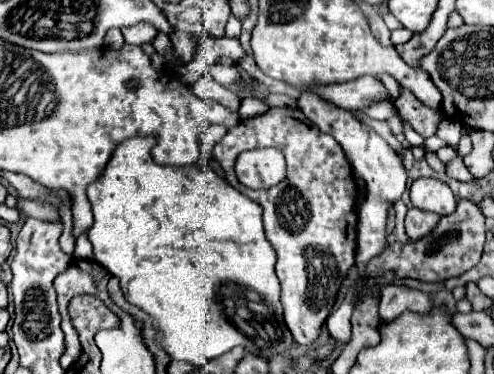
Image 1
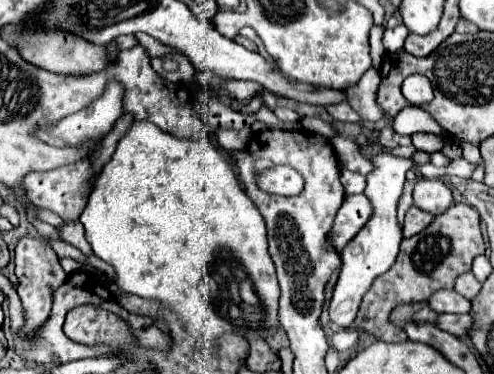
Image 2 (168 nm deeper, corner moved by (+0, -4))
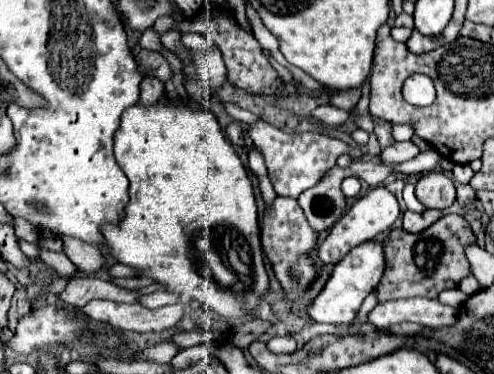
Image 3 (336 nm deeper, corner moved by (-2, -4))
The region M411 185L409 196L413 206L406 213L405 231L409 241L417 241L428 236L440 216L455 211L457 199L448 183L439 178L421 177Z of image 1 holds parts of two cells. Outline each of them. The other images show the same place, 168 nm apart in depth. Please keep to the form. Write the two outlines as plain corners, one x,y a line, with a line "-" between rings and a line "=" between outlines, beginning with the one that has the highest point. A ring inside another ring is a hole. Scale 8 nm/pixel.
421,177
411,185
409,196
413,207
438,216
450,215
455,211
457,199
447,182
439,178
=
410,207
408,213
406,213
405,225
406,235
408,235
409,241
417,241
421,237
428,236
431,229
436,227
440,216
436,213
423,211
416,207

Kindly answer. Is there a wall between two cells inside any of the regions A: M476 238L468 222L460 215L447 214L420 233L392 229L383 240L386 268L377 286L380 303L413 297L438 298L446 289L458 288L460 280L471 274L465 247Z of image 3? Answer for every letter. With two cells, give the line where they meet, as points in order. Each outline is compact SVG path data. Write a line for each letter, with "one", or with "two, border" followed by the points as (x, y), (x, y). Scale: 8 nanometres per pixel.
A: one

